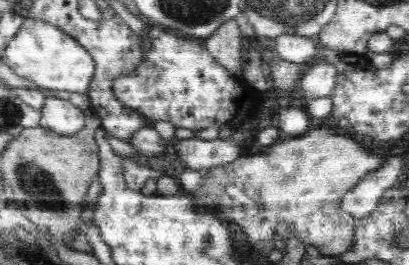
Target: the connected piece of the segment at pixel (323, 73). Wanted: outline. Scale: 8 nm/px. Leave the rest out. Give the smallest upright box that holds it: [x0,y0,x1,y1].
[296,63,335,108]

